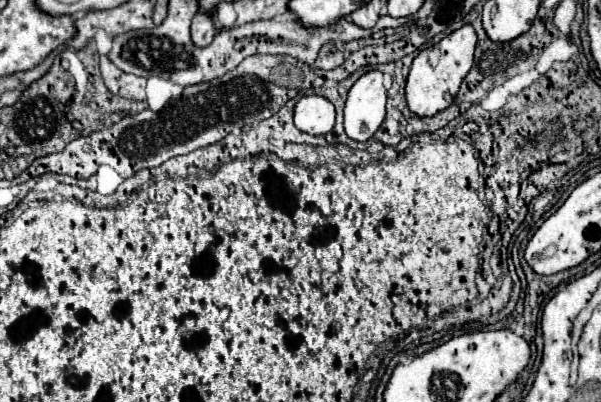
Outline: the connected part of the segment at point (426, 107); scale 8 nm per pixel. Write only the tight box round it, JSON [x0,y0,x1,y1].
[406,24,476,116]

